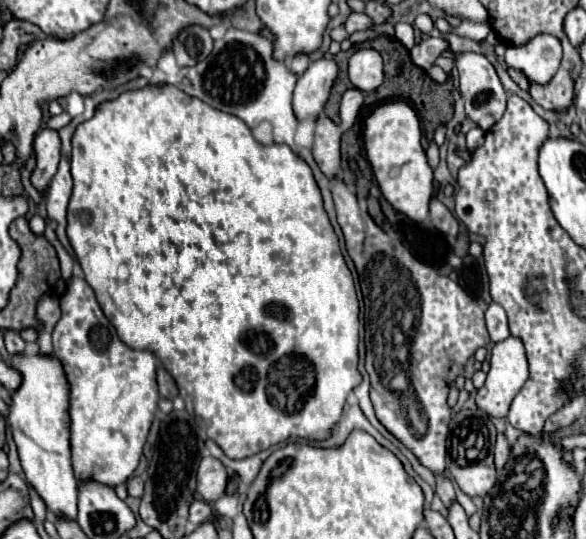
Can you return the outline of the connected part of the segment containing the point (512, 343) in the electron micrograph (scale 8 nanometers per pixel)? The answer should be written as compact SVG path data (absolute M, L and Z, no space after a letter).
M508 337L494 345L492 357L490 357L490 371L486 377L486 383L482 389L478 389L476 405L486 411L490 417L506 417L512 399L518 395L522 385L528 379L528 361L524 353L524 345L518 337Z

